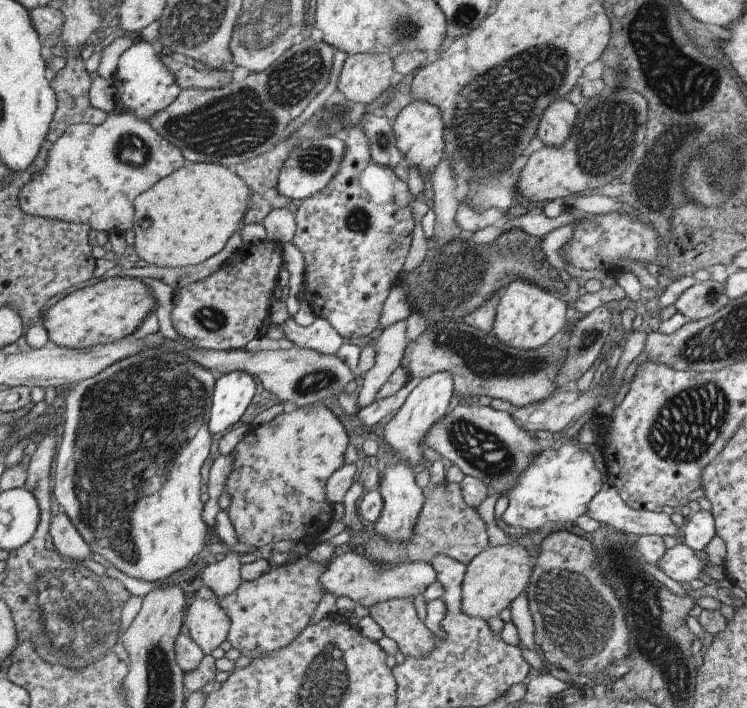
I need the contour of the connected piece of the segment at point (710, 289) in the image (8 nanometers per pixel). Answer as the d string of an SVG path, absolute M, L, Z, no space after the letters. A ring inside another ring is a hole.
M709 279L696 282L678 296L675 307L678 313L697 321L709 317L729 303L725 282Z

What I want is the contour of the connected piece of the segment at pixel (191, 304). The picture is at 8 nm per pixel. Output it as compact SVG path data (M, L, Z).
M266 240L264 243L240 249L226 265L214 274L175 292L174 309L171 314L174 330L180 337L192 342L194 347L222 350L244 349L250 340L263 336L272 324L269 312L271 305L276 301L274 290L276 290L278 274L283 267L281 248L274 242Z

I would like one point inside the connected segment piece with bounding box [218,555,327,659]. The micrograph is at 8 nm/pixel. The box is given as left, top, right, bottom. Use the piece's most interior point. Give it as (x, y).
(267, 614)

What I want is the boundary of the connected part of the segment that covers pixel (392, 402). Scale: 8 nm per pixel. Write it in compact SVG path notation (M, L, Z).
M411 376L407 383L395 394L383 400L374 401L368 406L362 407L358 412L358 420L363 428L370 428L376 422L380 422L386 414L396 412L405 402L406 397L418 386L423 378Z

